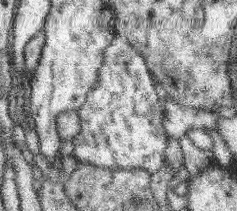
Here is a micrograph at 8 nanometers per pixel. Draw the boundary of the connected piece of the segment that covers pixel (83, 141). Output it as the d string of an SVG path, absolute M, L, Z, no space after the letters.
M116 33L113 37L113 42L105 50L105 62L101 66L100 78L97 80L97 85L88 93L88 101L79 109L79 117L82 122L81 134L73 139L73 151L72 154L79 159L79 162L83 164L92 164L93 166L105 167L106 169L116 169L118 167L124 170L138 169L140 171L147 170L151 173L159 171L164 165L165 153L167 153L167 135L165 135L165 129L163 126L163 113L165 113L164 106L161 105L161 97L159 97L159 91L155 87L155 81L151 77L152 73L149 69L146 59L143 54L137 50L137 48L131 45L131 42L127 40L127 37Z

